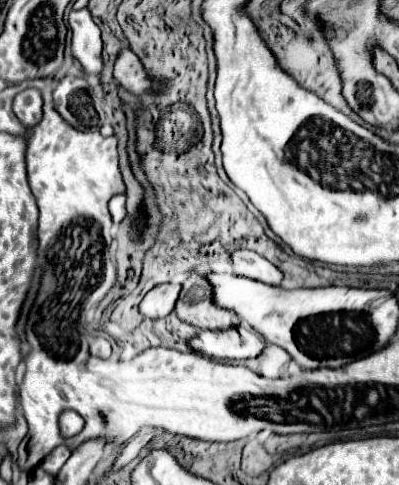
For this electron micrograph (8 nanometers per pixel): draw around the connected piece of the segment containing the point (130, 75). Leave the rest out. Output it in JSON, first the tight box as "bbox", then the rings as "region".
{"bbox":[113,49,153,97],"region":[[[121,49],[117,59],[115,59],[115,67],[113,67],[113,79],[127,89],[129,93],[143,97],[149,91],[153,91],[153,83],[149,83],[149,77],[141,65],[141,61],[137,59],[137,55],[131,49]]]}

